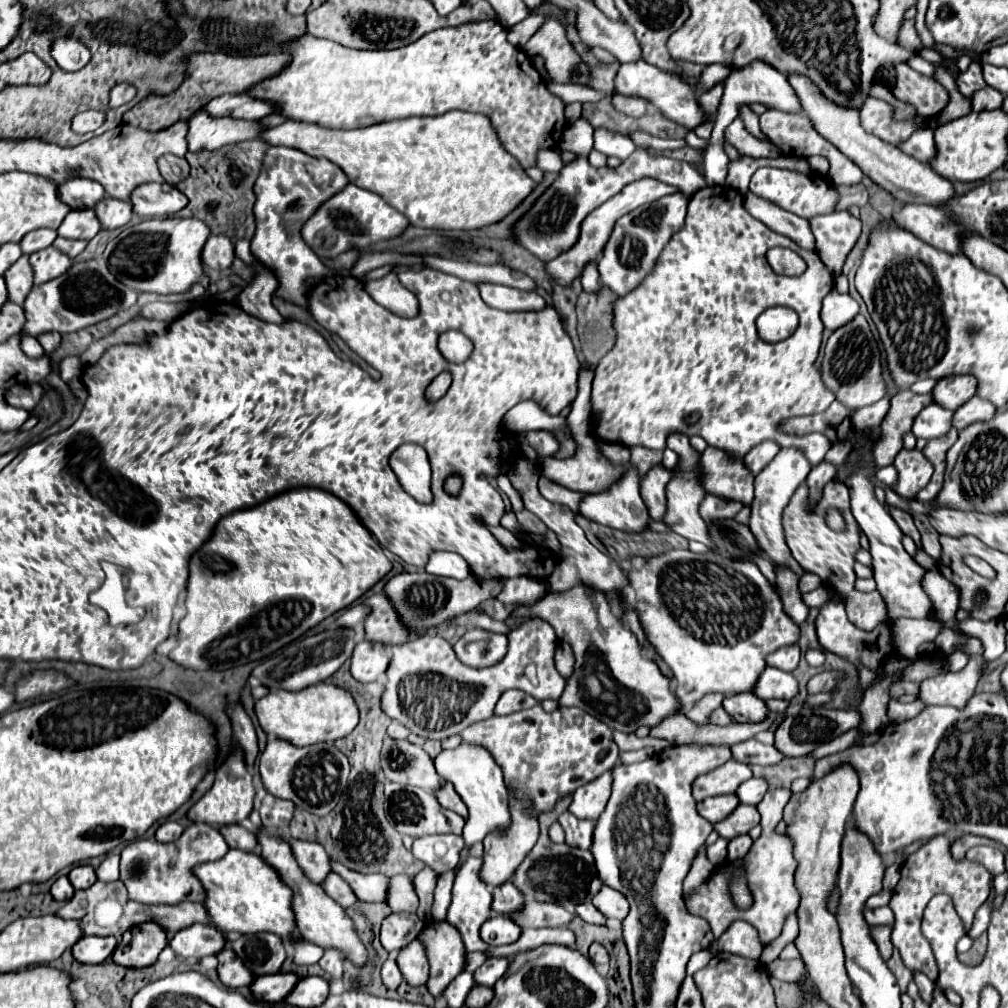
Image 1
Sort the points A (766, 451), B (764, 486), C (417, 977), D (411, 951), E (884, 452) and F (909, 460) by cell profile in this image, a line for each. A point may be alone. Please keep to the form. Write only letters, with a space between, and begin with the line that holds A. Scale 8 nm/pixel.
A
B
C D
E
F

